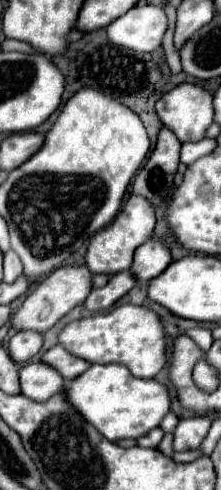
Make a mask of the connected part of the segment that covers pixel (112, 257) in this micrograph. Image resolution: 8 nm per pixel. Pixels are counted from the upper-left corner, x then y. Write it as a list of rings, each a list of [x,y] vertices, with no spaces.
[[[131,194],[125,206],[121,208],[121,212],[115,216],[115,220],[93,236],[85,258],[89,270],[93,274],[115,274],[115,272],[127,270],[131,266],[135,248],[151,238],[153,228],[155,228],[155,210],[151,202],[147,202],[147,198],[139,194]]]

